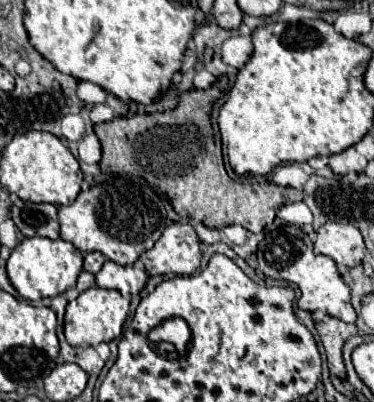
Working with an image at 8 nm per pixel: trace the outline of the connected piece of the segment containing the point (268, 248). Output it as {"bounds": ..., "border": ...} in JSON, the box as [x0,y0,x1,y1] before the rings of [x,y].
{"bounds":[258,225,358,323],"border":[[[294,225],[278,227],[264,235],[264,239],[258,243],[258,265],[260,271],[270,279],[284,279],[290,283],[296,283],[302,291],[302,297],[298,301],[300,309],[306,311],[324,311],[332,317],[342,319],[344,323],[356,323],[358,315],[350,303],[350,287],[340,277],[336,263],[326,255],[314,255],[314,245],[310,237]]]}

